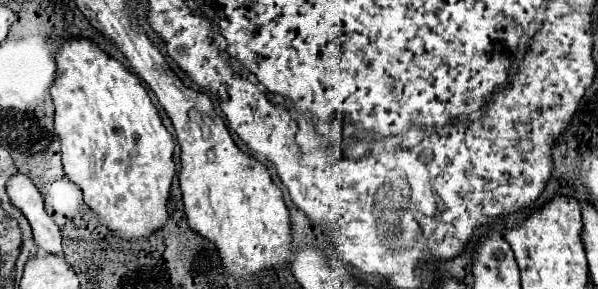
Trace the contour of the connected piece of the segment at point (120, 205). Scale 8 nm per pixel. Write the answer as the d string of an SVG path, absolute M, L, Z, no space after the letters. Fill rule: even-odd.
M69 40L57 52L55 60L57 78L51 88L51 96L55 102L55 130L61 138L65 174L83 190L85 204L113 236L127 242L149 238L169 220L167 200L171 196L171 182L175 176L173 136L161 124L159 112L151 104L141 80L121 62L107 56L97 44L89 40Z

